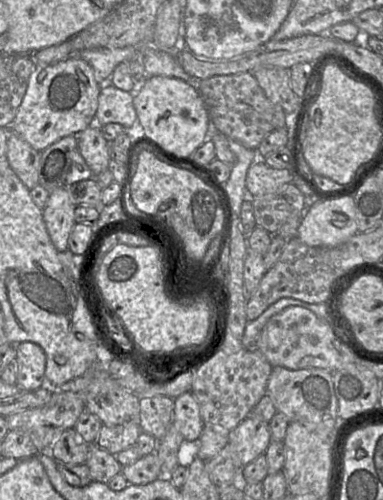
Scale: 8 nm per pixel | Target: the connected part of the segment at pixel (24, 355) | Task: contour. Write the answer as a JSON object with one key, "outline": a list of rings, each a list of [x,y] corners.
{"outline":[[[32,342],[16,345],[16,377],[20,390],[34,391],[46,385],[46,356],[40,346]]]}

